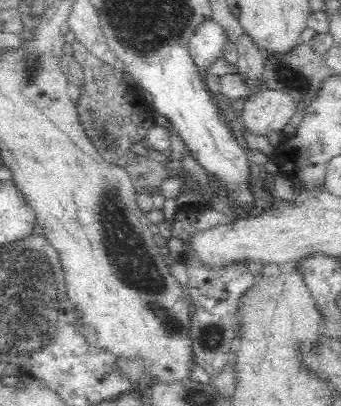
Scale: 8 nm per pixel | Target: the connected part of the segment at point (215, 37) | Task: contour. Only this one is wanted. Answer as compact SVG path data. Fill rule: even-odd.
M206 19L195 28L187 48L199 70L206 71L212 66L211 64L222 57L227 42L225 30L212 19Z

